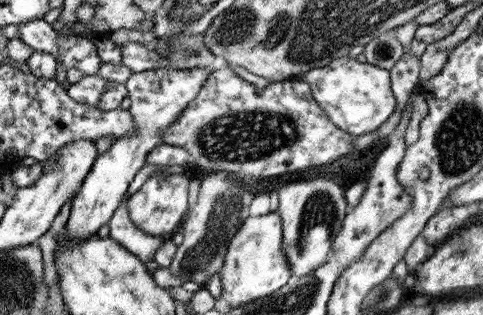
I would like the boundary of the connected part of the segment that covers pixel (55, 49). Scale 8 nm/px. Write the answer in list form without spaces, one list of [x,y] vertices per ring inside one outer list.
[[[45,19],[29,20],[18,25],[19,38],[34,51],[51,54],[57,64],[65,67],[65,72],[70,68],[79,68],[84,75],[97,74],[102,61],[97,53],[97,45],[91,39],[79,35],[63,36]]]

